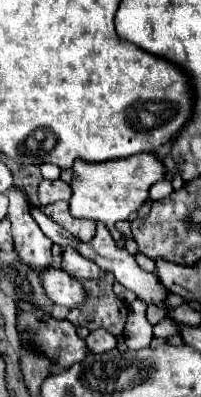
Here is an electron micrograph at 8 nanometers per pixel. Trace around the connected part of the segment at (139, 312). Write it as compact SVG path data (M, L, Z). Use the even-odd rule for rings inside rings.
M135 298L133 304L129 305L124 330L124 341L129 350L147 348L153 340L153 326L147 322L145 310L147 310L147 302L141 302L141 298Z

